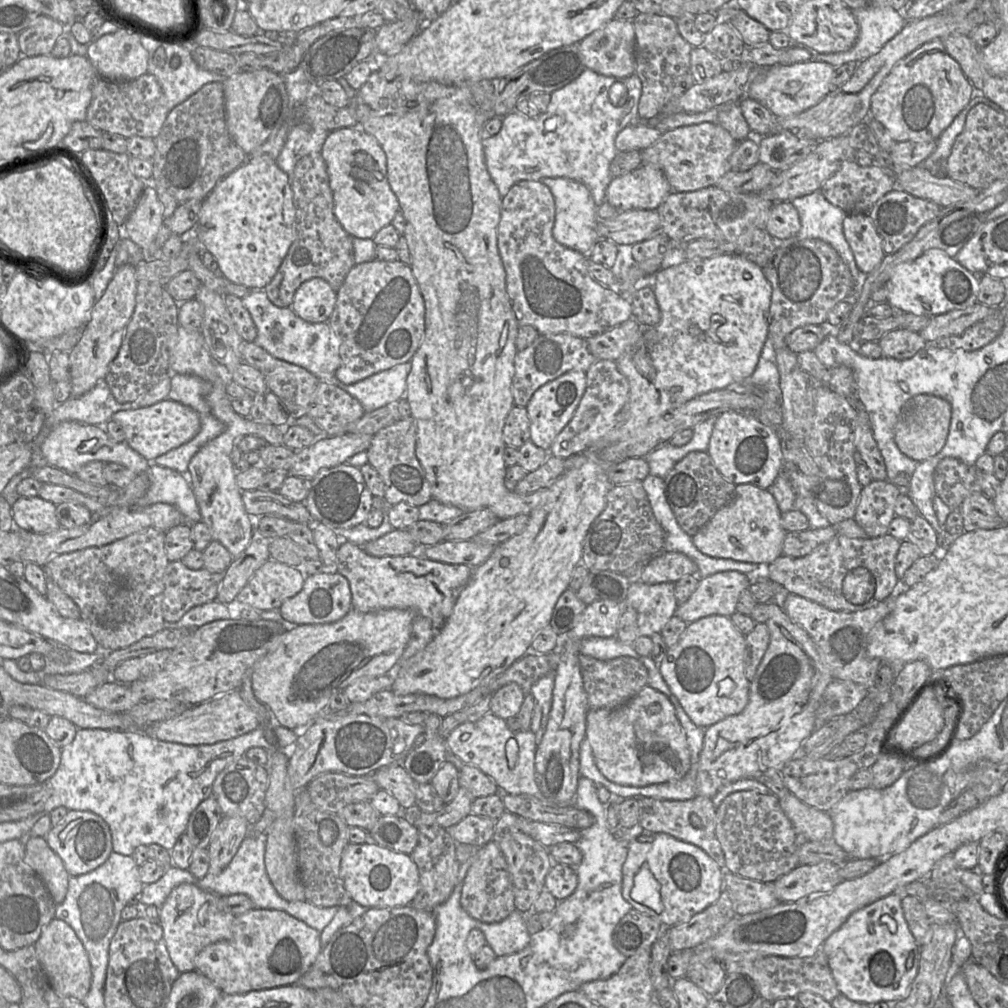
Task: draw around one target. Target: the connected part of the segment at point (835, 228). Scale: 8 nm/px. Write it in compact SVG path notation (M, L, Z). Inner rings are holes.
M818 190L791 201L798 211L801 228L793 236L797 241L809 238L830 244L848 266L855 280L855 297L863 286L863 274L857 267L853 252L843 233L843 221L847 213L832 205Z

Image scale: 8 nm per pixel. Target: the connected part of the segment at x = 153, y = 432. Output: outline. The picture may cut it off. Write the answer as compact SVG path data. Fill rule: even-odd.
M168 398L150 406L118 411L112 415L111 420L121 425L125 442L149 462L189 442L200 430L197 412L189 406Z

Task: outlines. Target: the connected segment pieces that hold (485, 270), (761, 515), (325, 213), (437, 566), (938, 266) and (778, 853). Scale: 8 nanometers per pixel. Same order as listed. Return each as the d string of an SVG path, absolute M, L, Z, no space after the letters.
M356 95L351 101L355 101L358 126L374 136L386 154L388 182L397 196L400 210L406 221L406 228L402 236L407 241L412 257L411 269L425 303L424 337L410 361L412 368L407 377L405 398L410 404L411 416L416 422L416 456L430 484L432 499L442 504L458 507L464 512L489 509L499 520L517 515L529 515L541 503L544 490L521 496L514 491L507 490L504 485L506 471L504 450L507 445L503 439L503 427L509 412L515 405L512 395L512 380L515 373L514 359L518 352L515 344L519 325L507 295L506 272L497 246L497 228L501 216L502 197L488 172L482 144L483 125L490 118L486 118L479 112L475 104L455 103L450 100L439 100L432 104L429 109L420 109L405 114L378 114Z
M740 484L736 485L732 501L721 508L704 527L692 536L692 542L700 552L709 557L769 565L783 554L782 548L786 534L787 532L782 527L782 513L770 492L752 484Z
M311 153L297 162L291 188L296 213L295 239L276 274L264 288L269 300L280 308L291 307L296 290L311 278L323 278L337 292L356 264L353 237L345 231L334 214L333 192L320 153Z
M342 541L339 545L336 566L337 573L344 576L349 583L352 609L361 613L384 609L414 612L410 639L398 661L399 665L423 651L440 633L474 569L463 564L432 561L424 556L374 557L348 541Z
M930 249L910 262L893 268L886 281L887 303L896 312L934 317L952 310L964 309L977 303L979 278L943 250Z
M736 791L716 808L715 833L725 857L725 868L733 874L773 883L799 865L798 848L808 841L799 835L774 794Z

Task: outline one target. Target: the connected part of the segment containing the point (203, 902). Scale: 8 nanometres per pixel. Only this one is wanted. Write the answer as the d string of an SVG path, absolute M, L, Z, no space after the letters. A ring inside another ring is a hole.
M180 884L159 908L159 924L163 929L167 950L180 973L196 970L195 957L206 946L231 939L235 916L223 910L222 897L194 884Z

